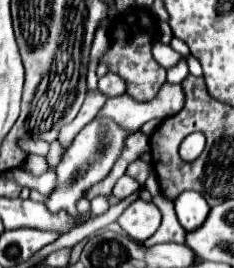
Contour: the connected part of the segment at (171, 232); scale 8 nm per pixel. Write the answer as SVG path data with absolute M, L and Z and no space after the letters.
M155 196L153 202L159 206L162 221L159 230L149 238L149 246L159 244L159 242L177 242L177 244L183 244L183 238L185 238L187 230L183 230L183 226L179 226L179 220L175 216L173 204L163 200L161 196Z

